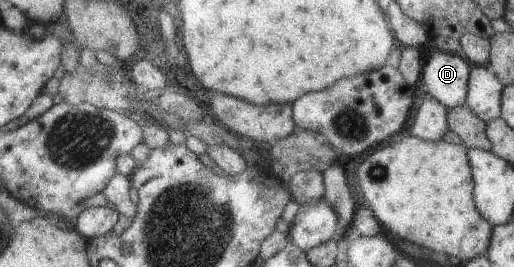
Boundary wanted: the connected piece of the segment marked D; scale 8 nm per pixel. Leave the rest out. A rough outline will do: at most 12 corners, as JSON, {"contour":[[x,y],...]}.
{"contour":[[425,53],[421,84],[447,109],[465,104],[473,65]]}

